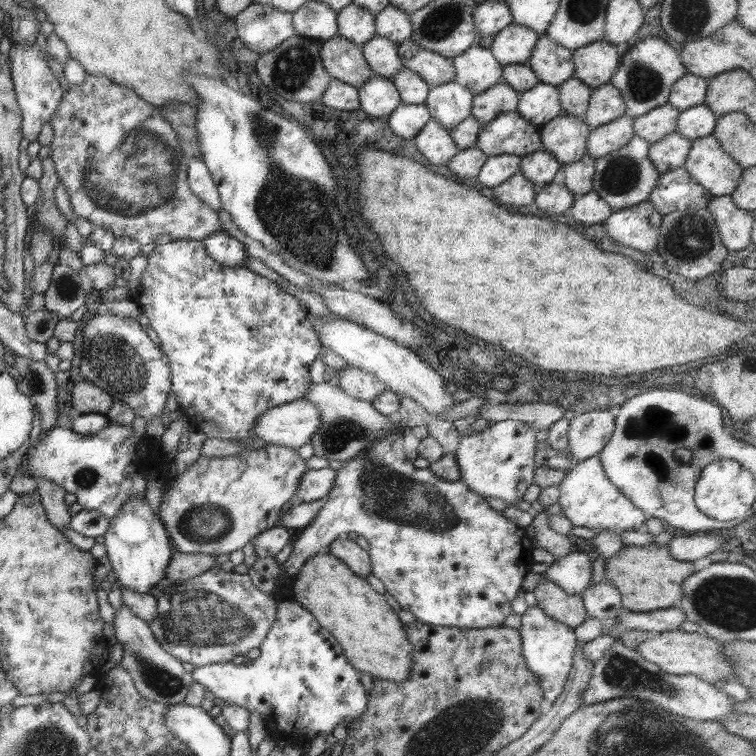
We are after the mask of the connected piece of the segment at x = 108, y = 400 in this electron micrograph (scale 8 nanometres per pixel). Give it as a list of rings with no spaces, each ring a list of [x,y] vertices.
[[[83,378],[73,385],[70,395],[72,408],[78,410],[79,415],[90,413],[106,415],[113,402],[111,396]]]

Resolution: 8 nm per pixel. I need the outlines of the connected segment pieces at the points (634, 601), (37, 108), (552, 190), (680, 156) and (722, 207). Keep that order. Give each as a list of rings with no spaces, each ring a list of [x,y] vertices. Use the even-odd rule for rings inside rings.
[[[623,545],[605,560],[604,577],[618,590],[621,607],[626,612],[650,612],[675,606],[681,598],[681,583],[694,571],[687,561],[675,560],[665,545]]]
[[[14,43],[8,52],[8,67],[21,119],[21,135],[29,143],[37,141],[41,127],[49,121],[62,95],[59,82],[47,67],[46,52],[33,43],[23,48]]]
[[[549,183],[534,196],[535,208],[549,216],[557,216],[566,220],[567,211],[573,205],[575,196],[571,195],[563,185]]]
[[[674,132],[651,143],[648,158],[660,174],[683,167],[692,142]]]
[[[730,196],[713,197],[706,206],[715,221],[723,246],[729,250],[743,250],[750,243],[753,217],[732,202]]]

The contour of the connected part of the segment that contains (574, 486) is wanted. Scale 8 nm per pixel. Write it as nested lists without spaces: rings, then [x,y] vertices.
[[[598,455],[576,461],[573,469],[567,470],[557,488],[560,492],[558,503],[561,514],[570,520],[572,526],[583,526],[599,531],[644,529],[647,514],[635,508],[613,486],[603,472]]]

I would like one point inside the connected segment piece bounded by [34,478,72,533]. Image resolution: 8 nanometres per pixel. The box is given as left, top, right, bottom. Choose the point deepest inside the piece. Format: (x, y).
(57, 513)

